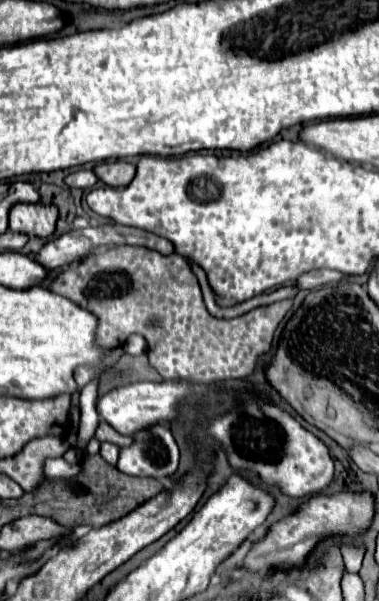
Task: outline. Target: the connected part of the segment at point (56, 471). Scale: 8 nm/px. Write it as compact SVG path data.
M50 457L44 461L44 475L56 477L56 479L68 479L80 471L78 465L70 465L64 457Z

